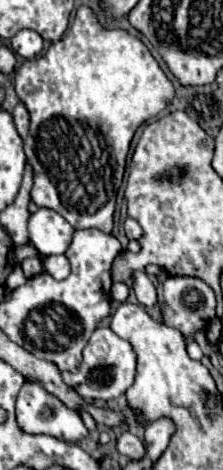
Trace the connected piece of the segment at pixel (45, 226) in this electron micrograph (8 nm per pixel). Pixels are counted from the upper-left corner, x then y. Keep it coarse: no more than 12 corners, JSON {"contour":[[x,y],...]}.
{"contour":[[54,210],[28,220],[30,242],[42,256],[64,254],[74,228]]}

